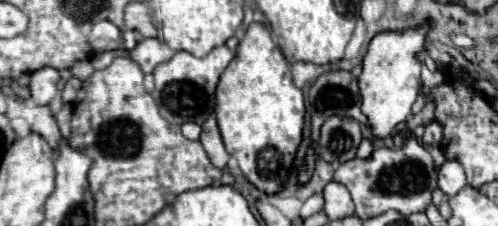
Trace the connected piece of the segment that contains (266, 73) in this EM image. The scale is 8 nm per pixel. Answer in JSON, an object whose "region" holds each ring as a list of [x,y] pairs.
{"region":[[[250,23],[236,57],[220,75],[214,113],[226,151],[238,159],[242,173],[260,193],[274,193],[284,185],[302,139],[304,111],[304,95],[292,83],[290,65],[280,47],[262,23]]]}

